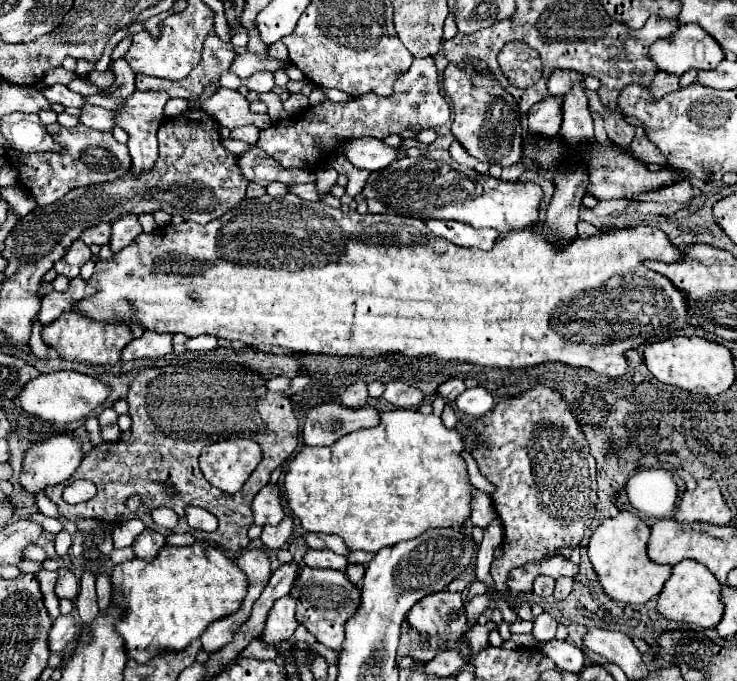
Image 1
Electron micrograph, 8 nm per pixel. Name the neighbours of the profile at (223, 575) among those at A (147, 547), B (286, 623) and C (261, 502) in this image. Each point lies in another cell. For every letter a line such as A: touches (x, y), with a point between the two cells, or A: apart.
A: touches (152, 559)
B: apart
C: apart

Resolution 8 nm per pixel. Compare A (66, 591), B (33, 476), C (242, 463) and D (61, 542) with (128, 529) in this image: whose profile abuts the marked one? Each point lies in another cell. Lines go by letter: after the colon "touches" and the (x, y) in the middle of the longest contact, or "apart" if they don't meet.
A: apart
B: apart
C: apart
D: apart

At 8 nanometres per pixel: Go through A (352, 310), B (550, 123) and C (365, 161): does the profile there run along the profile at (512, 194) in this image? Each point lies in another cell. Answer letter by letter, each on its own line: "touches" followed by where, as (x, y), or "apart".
A: touches (405, 215)
B: apart
C: touches (385, 166)

